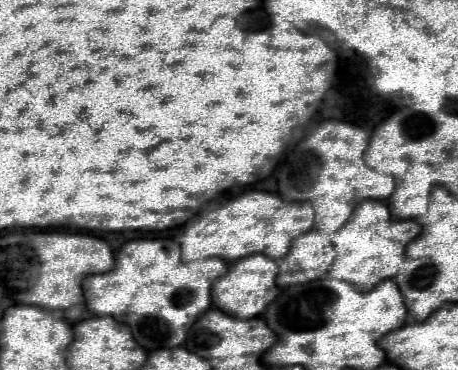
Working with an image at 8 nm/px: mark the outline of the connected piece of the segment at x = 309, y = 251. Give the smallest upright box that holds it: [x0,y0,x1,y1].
[277,229,335,287]

